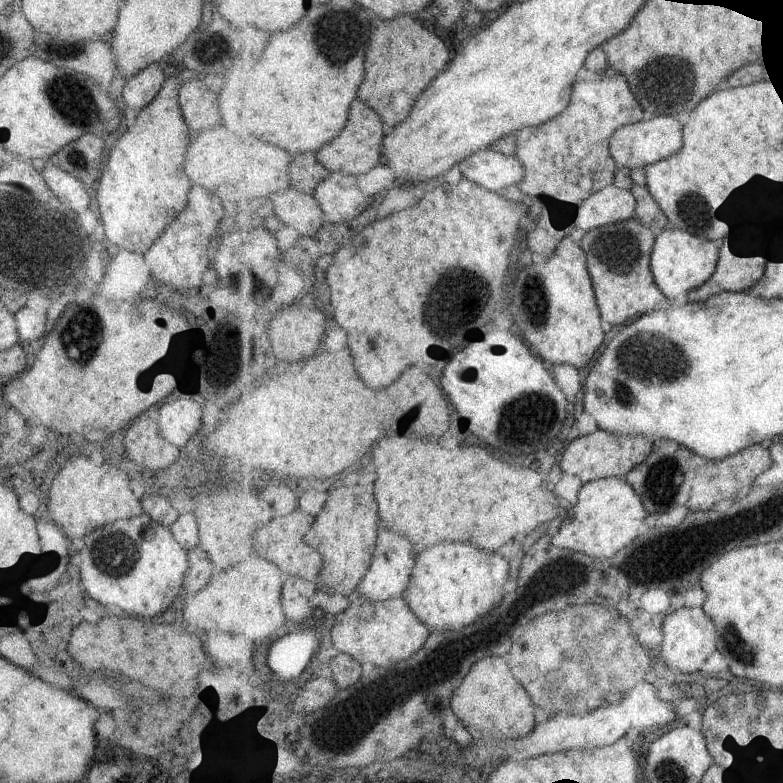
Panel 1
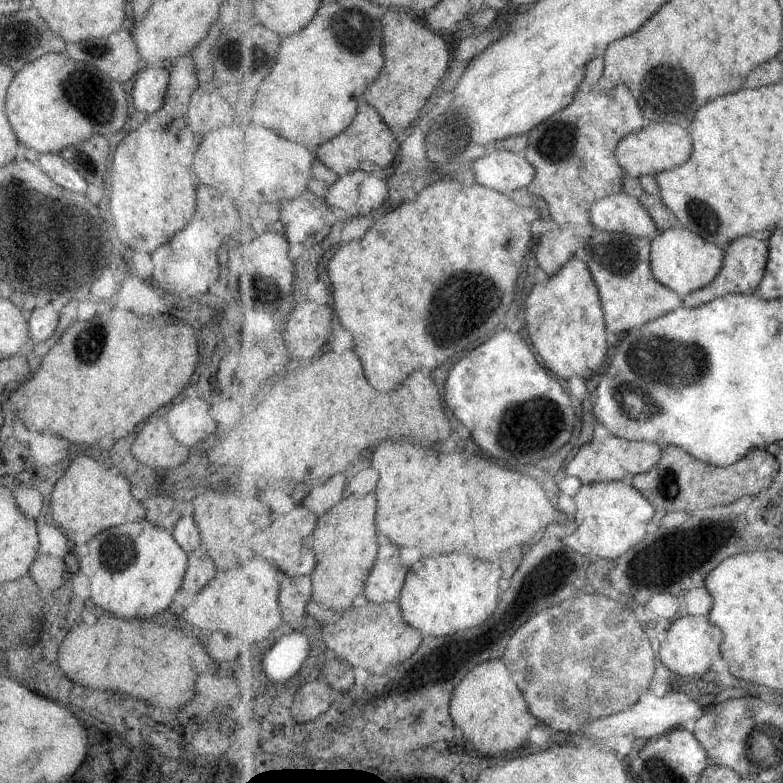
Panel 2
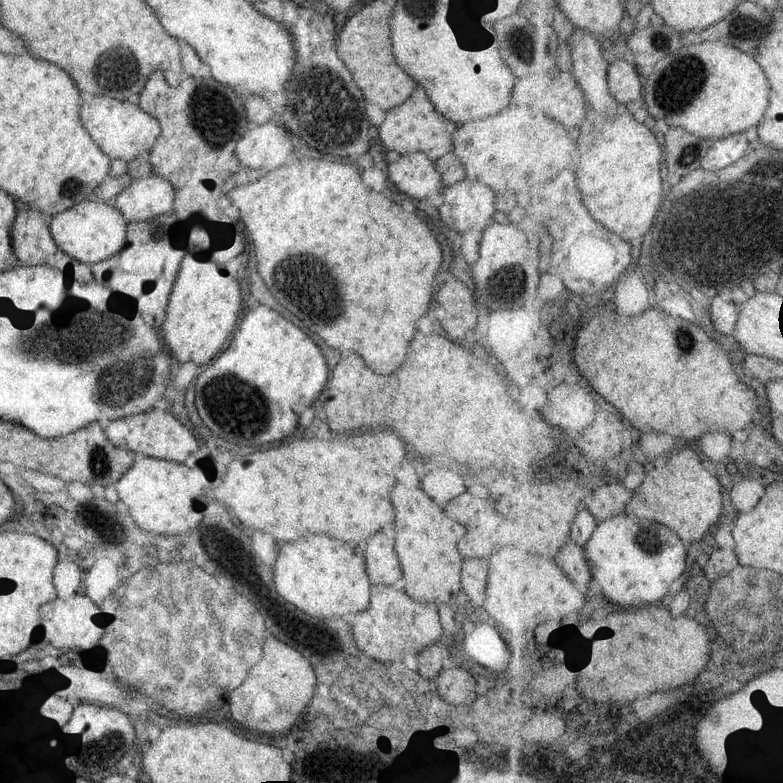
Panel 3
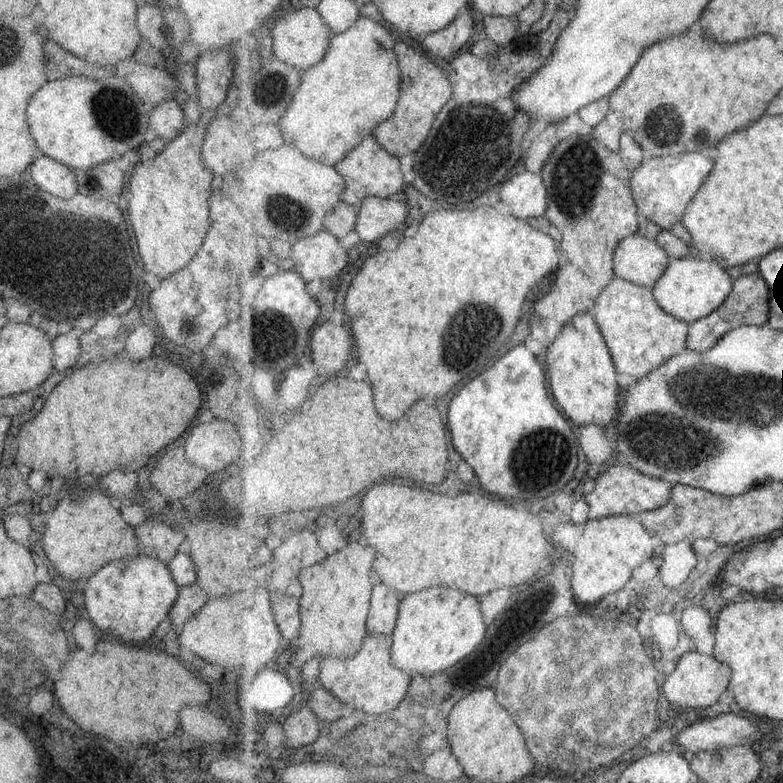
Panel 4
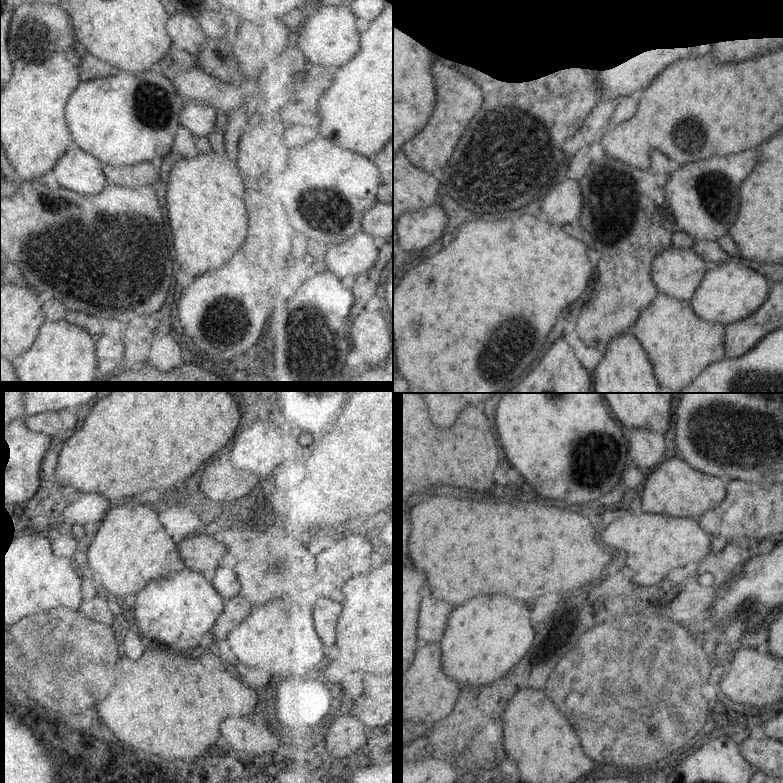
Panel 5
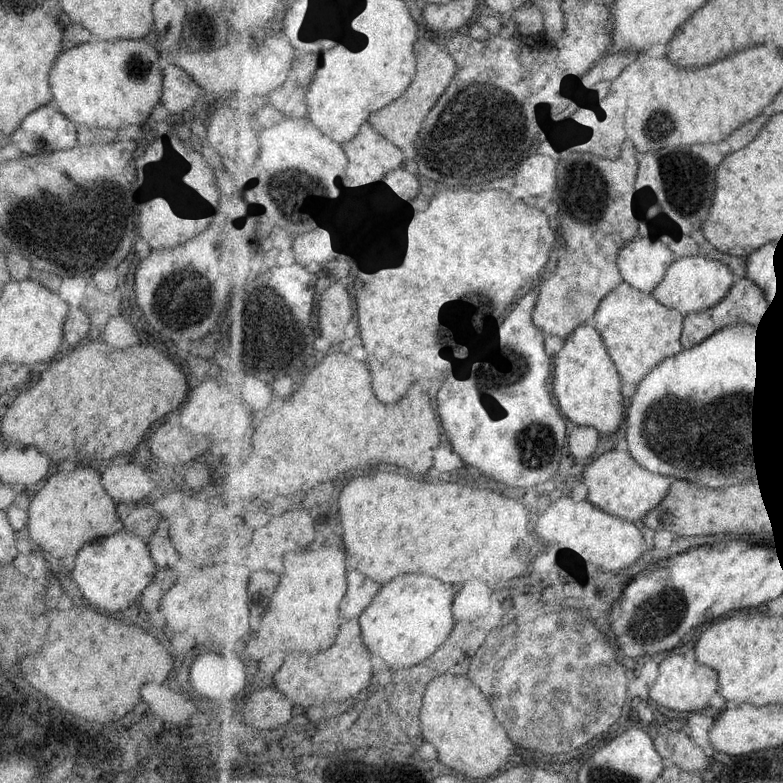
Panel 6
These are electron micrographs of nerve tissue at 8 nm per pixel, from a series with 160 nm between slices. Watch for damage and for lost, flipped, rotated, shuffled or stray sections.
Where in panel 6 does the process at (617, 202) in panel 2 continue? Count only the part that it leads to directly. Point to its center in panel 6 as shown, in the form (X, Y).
(645, 262)

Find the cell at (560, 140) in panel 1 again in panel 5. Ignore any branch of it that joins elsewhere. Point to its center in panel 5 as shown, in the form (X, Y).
(628, 210)

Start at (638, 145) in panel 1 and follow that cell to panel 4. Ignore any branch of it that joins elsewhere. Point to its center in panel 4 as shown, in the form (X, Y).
(665, 188)

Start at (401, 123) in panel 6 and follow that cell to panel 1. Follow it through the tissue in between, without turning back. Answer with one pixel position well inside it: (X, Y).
(404, 58)

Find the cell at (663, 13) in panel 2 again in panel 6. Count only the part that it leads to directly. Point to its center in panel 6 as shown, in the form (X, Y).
(657, 105)

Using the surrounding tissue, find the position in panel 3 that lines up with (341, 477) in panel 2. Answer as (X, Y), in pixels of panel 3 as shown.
(429, 459)

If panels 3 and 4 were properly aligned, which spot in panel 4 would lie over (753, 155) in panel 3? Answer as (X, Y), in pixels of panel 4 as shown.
(27, 188)

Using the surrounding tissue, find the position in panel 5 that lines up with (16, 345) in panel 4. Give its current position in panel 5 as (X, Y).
(50, 348)

